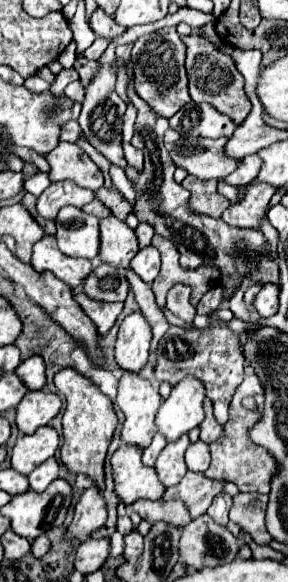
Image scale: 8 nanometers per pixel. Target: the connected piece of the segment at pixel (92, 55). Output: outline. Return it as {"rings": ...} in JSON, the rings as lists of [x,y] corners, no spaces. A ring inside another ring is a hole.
{"rings":[[[97,36],[97,40],[85,50],[85,52],[81,52],[81,56],[85,56],[87,60],[99,60],[101,58],[101,54],[105,52],[105,48],[107,48],[107,40],[105,38],[101,38],[101,36]]]}

